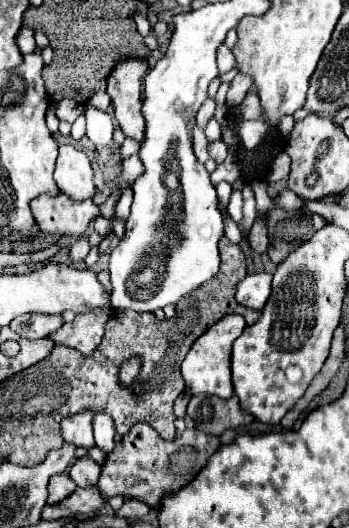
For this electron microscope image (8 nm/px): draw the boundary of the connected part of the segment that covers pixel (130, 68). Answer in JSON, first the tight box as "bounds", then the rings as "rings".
{"bounds":[107,58,147,144],"rings":[[[129,58],[119,62],[111,76],[109,76],[109,86],[107,92],[113,98],[115,106],[115,118],[127,138],[137,140],[139,144],[143,142],[145,134],[145,118],[141,114],[141,86],[143,78],[147,74],[147,62]]]}

